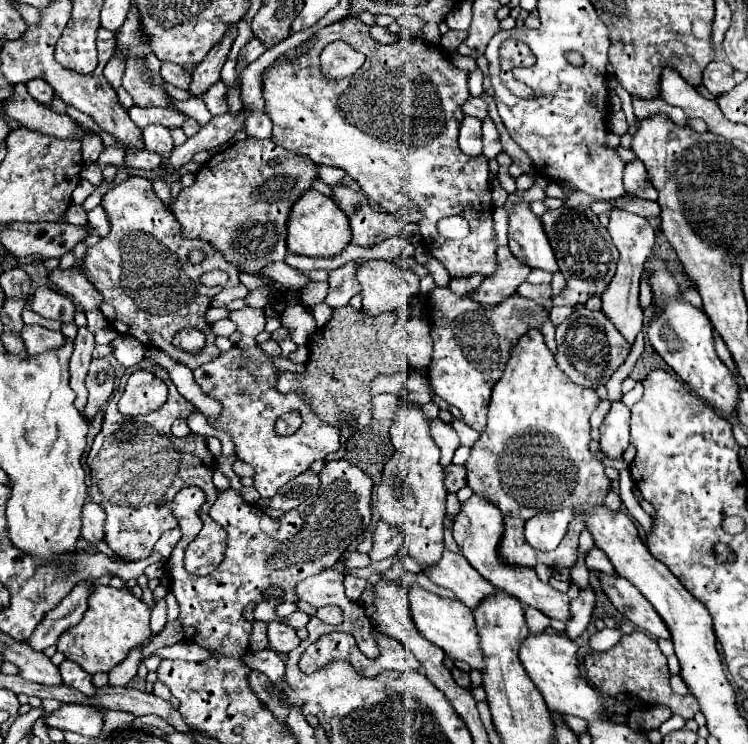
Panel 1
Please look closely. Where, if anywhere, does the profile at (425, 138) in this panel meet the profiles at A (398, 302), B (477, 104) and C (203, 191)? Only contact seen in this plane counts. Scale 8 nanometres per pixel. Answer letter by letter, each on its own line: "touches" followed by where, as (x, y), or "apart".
A: apart
B: touches (462, 107)
C: touches (294, 152)

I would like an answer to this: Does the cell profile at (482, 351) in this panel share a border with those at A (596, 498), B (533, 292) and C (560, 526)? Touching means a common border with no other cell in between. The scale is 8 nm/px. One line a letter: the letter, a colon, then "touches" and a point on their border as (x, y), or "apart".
A: touches (501, 376)
B: touches (530, 299)
C: apart

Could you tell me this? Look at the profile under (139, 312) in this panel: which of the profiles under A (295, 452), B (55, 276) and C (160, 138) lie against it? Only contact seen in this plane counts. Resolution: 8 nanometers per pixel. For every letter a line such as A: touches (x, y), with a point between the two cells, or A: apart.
A: touches (207, 362)
B: touches (96, 291)
C: apart

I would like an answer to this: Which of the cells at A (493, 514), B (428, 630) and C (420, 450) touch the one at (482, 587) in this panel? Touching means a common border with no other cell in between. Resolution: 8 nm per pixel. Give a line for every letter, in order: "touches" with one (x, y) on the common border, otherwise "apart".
A: touches (478, 571)
B: touches (465, 604)
C: touches (436, 563)

